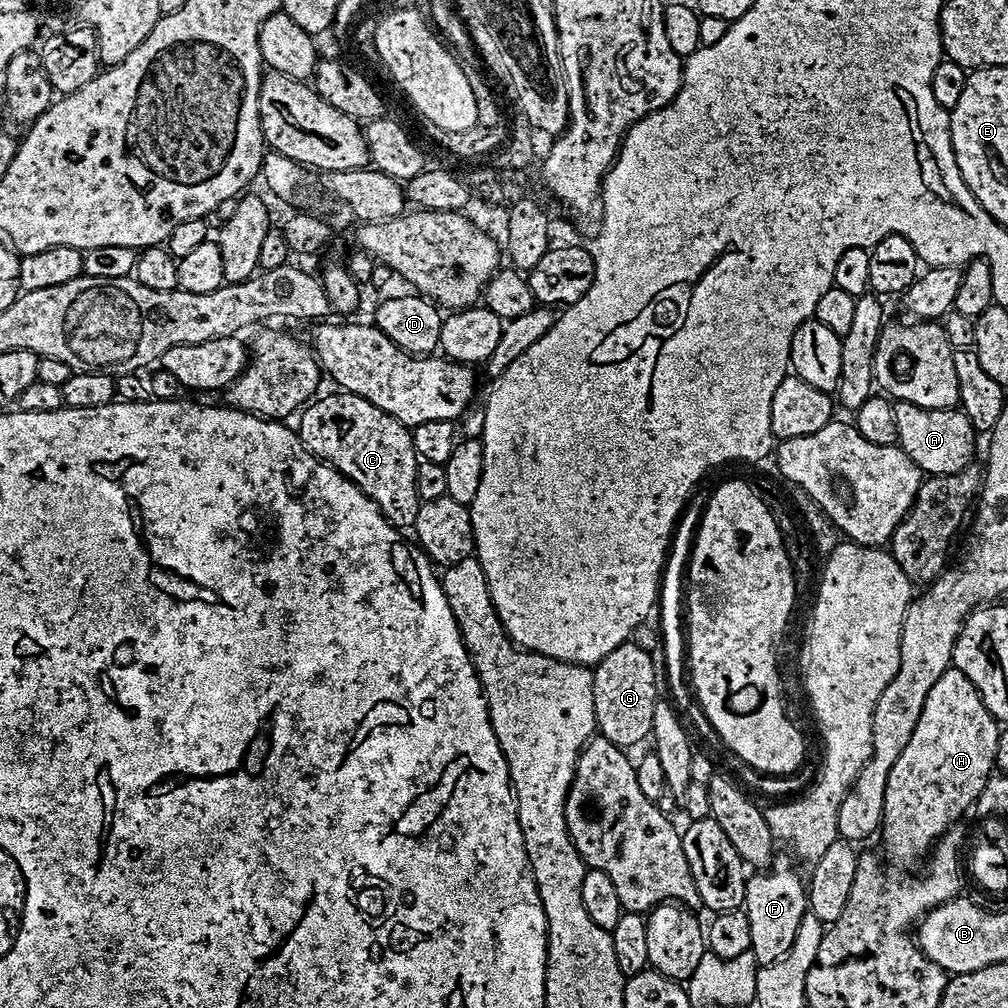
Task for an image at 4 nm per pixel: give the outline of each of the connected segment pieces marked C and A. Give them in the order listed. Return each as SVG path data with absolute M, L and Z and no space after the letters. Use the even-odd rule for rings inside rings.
M332 390L329 396L320 398L313 399L298 416L298 435L305 450L357 484L396 529L411 529L422 502L414 486L418 457L409 425L353 392Z
M897 403L894 407L894 418L898 426L896 435L898 444L913 462L920 467L921 471L928 476L941 476L942 474L954 474L961 472L973 463L972 451L976 448L978 433L964 413L956 408L923 408L913 404Z

